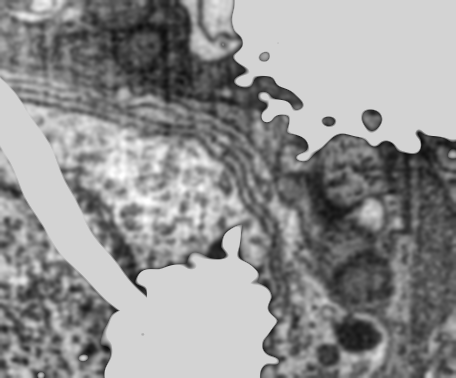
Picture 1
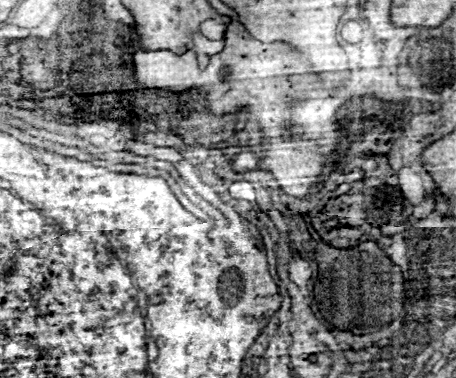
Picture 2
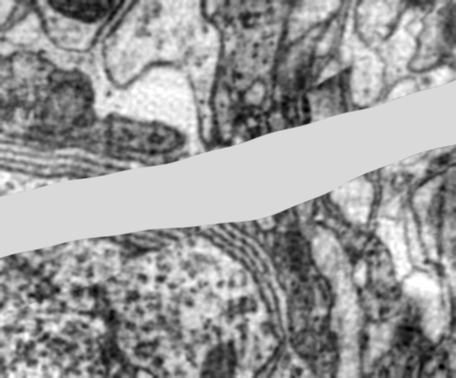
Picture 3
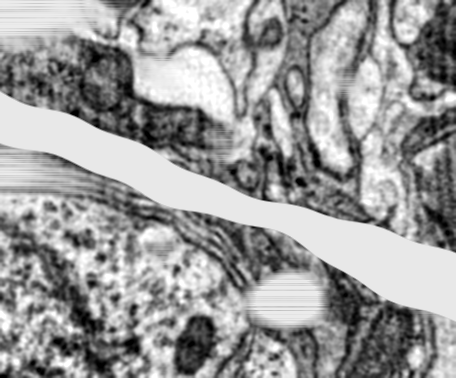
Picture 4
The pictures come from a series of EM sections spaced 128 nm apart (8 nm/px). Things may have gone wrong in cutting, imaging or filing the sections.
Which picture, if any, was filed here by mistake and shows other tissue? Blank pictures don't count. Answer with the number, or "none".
none

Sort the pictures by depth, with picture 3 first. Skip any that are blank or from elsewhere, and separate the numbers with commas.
3, 4, 2, 1

